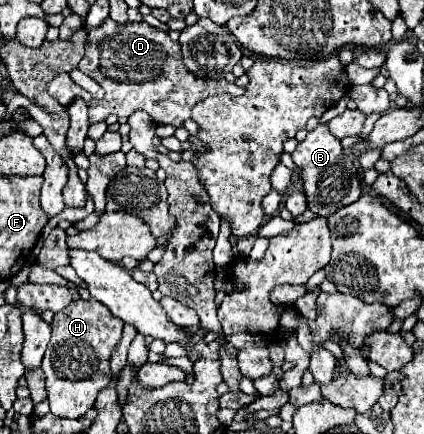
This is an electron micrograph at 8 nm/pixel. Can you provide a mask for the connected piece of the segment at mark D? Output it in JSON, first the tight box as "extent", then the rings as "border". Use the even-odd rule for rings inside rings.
{"extent":[77,18,245,128],"border":[[[107,18],[103,26],[87,32],[85,56],[77,68],[105,90],[101,100],[91,100],[87,104],[91,124],[105,120],[109,114],[129,118],[135,110],[143,110],[155,124],[179,128],[183,120],[191,116],[191,108],[199,100],[221,93],[241,96],[245,92],[245,88],[239,88],[225,78],[195,78],[183,64],[179,42],[173,42],[167,32],[157,30],[147,22],[117,24]]]}

